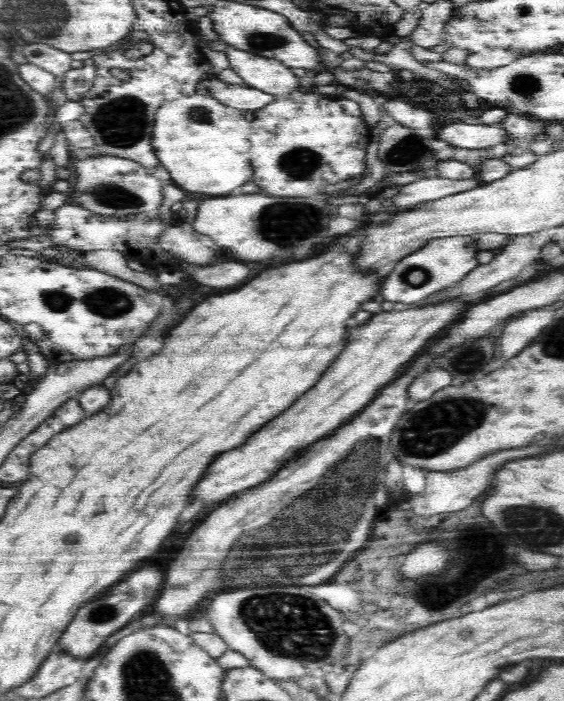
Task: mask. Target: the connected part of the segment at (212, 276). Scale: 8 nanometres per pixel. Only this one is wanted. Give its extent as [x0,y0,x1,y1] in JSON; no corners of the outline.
[190,262,250,288]

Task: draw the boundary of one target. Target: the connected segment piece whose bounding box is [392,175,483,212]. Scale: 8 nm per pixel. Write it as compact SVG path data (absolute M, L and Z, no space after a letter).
M434 175L426 176L406 184L398 190L398 194L392 198L395 212L404 212L412 210L424 202L438 200L444 196L466 192L473 188L478 188L483 182L478 178L468 178L468 180L446 180L446 178L436 177Z

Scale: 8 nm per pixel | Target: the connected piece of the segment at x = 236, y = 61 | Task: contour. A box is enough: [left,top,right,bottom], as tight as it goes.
[225,46,300,96]

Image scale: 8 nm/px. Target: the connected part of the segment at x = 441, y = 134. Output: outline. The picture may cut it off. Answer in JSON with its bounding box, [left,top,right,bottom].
[436,123,506,148]

